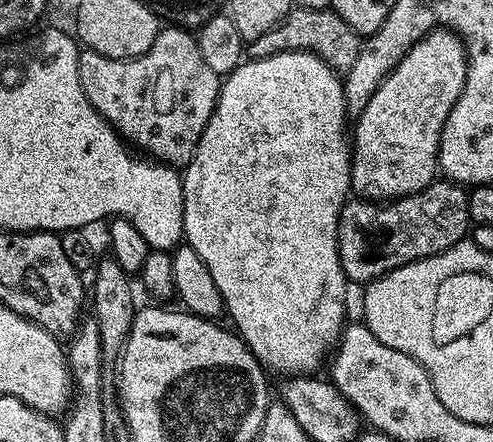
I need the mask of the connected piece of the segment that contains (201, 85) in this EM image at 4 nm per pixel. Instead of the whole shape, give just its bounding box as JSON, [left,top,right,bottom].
[79,25,221,169]

